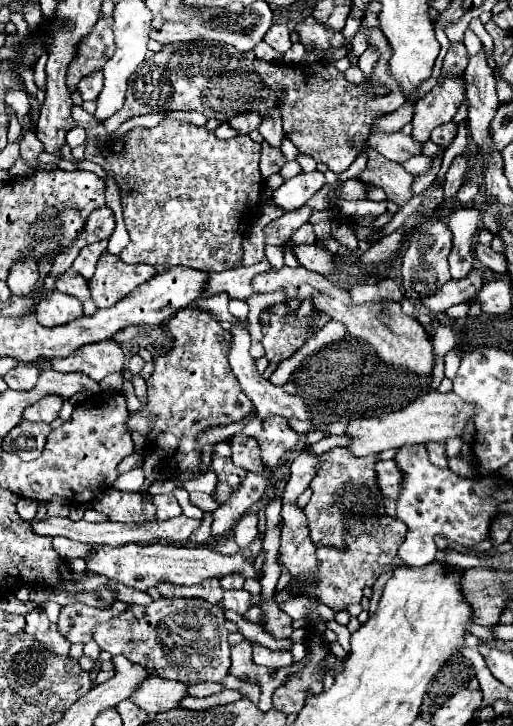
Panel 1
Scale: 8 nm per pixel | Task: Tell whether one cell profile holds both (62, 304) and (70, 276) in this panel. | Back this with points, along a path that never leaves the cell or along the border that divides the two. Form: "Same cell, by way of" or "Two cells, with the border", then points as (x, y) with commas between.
Two cells, with the border (56, 290), (61, 291), (66, 295), (71, 295), (73, 298), (78, 299), (78, 301), (80, 301), (81, 304), (83, 304)

